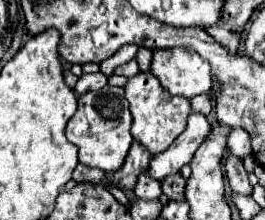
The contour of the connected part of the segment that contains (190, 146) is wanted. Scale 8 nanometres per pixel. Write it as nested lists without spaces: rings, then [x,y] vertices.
[[[192,112],[188,116],[186,130],[174,140],[168,152],[162,152],[160,156],[152,156],[148,174],[156,180],[164,180],[168,174],[180,172],[182,166],[194,158],[196,150],[206,140],[210,130],[212,130],[212,124],[208,122],[208,118],[204,114]]]

